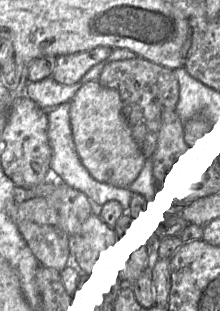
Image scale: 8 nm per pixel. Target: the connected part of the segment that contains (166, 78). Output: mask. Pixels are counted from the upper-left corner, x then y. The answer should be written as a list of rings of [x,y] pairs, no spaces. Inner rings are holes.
[[[140,56],[108,63],[99,78],[101,84],[119,92],[133,136],[147,157],[158,150],[163,128],[162,112],[173,113],[180,99],[180,83],[175,71]]]

